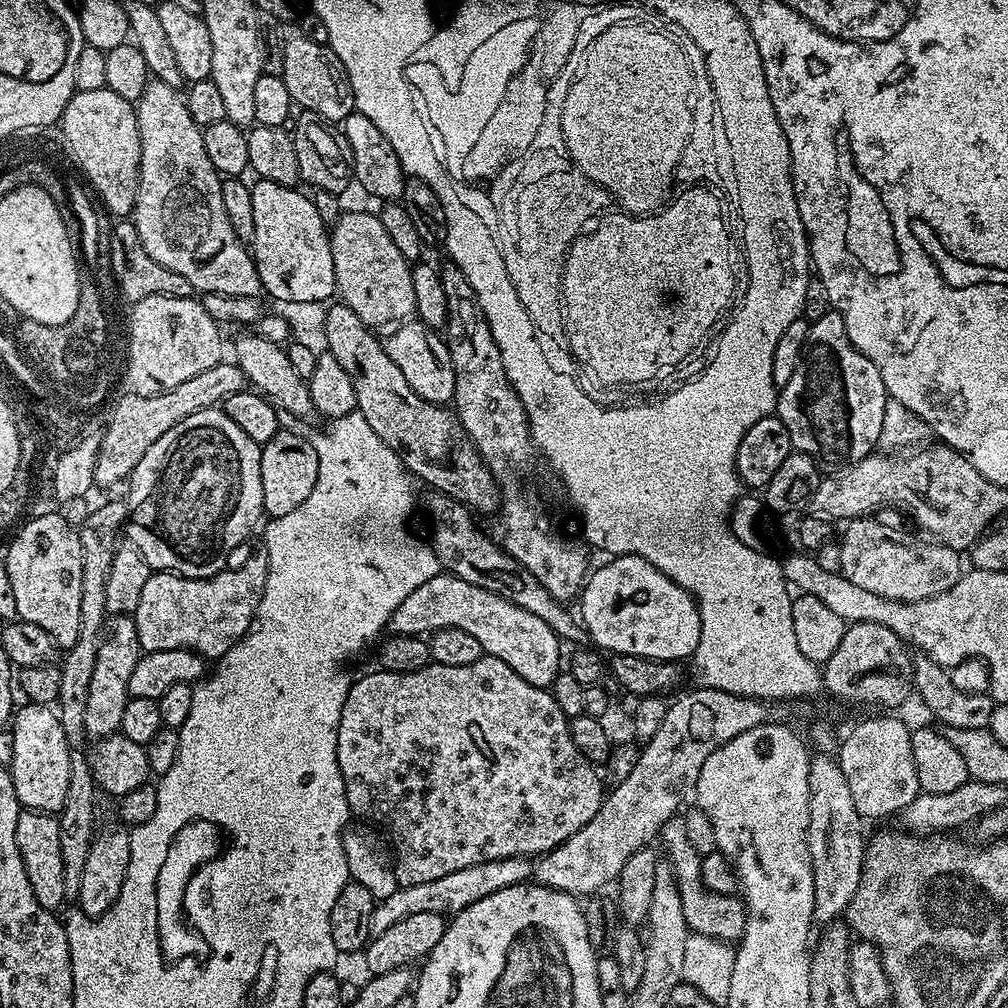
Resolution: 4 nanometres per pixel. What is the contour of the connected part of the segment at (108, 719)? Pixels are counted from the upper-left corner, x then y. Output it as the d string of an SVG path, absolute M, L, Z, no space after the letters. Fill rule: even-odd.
M131 615L112 616L105 623L104 635L100 637L98 658L90 678L90 695L86 697L85 730L89 737L103 738L119 733L122 710L126 710L126 702L130 698L130 674L134 674L134 666L138 666L141 654L135 619Z

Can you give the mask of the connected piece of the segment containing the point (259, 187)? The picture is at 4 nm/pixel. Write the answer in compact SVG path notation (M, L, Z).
M257 179L255 183L251 185L254 198L254 234L250 241L250 251L256 262L261 289L284 304L319 304L331 301L337 295L337 291L330 228L319 217L311 195L303 196L299 187L287 188L269 180Z

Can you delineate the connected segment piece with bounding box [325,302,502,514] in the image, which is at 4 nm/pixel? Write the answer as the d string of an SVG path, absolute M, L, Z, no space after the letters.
M343 302L333 303L327 309L325 332L327 351L334 354L354 385L357 411L370 428L400 456L413 477L475 513L497 511L502 504L499 481L481 458L455 411L443 405L428 403L410 389L401 368L395 366L386 354L381 339L378 336L376 338L368 325Z

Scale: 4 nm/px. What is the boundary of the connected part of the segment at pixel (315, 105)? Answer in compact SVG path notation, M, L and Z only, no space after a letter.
M284 22L280 27L278 51L282 54L282 72L280 77L290 90L290 98L297 109L318 114L329 122L342 122L355 109L354 94L348 81L346 70L327 44L313 42L306 38L299 23Z

